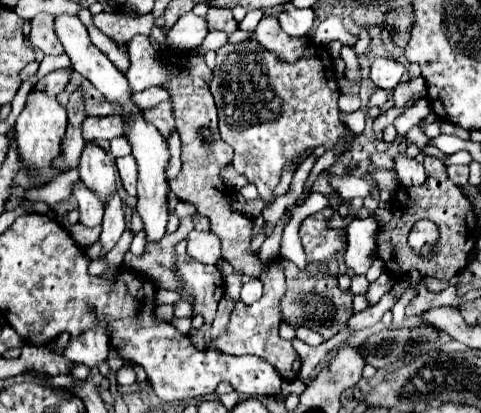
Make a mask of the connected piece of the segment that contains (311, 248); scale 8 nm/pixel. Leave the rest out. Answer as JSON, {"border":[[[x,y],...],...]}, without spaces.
{"border":[[[326,207],[310,217],[306,217],[300,225],[300,239],[302,239],[302,247],[306,251],[306,259],[308,263],[328,263],[334,255],[344,255],[346,253],[346,231],[344,229],[330,229],[328,227],[328,219],[334,215],[336,211],[332,207]]]}

